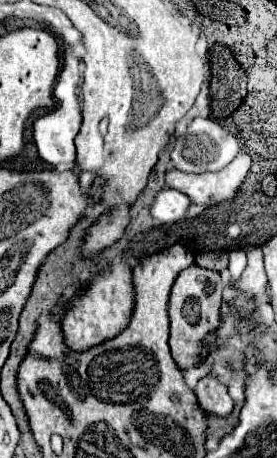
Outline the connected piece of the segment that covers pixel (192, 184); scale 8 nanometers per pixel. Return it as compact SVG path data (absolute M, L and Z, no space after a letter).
M240 151L240 155L222 171L184 173L178 169L170 169L166 173L166 185L190 195L192 203L216 205L220 201L232 199L232 195L238 193L238 187L244 181L248 169L250 155Z

